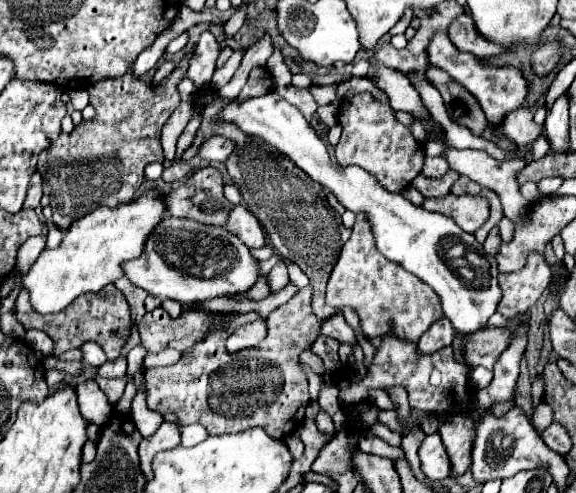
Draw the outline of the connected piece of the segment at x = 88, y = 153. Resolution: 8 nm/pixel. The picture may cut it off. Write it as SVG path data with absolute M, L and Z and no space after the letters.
M186 54L174 72L158 86L146 84L144 78L136 78L132 64L124 76L100 80L88 88L96 116L76 126L76 130L70 134L70 160L66 160L62 166L36 166L44 178L44 194L50 198L50 206L54 210L52 222L60 230L66 230L72 220L92 212L96 206L116 206L120 202L134 200L136 190L144 182L144 166L148 162L164 160L160 130L170 114L180 106L178 84L184 80L190 56L192 54Z

